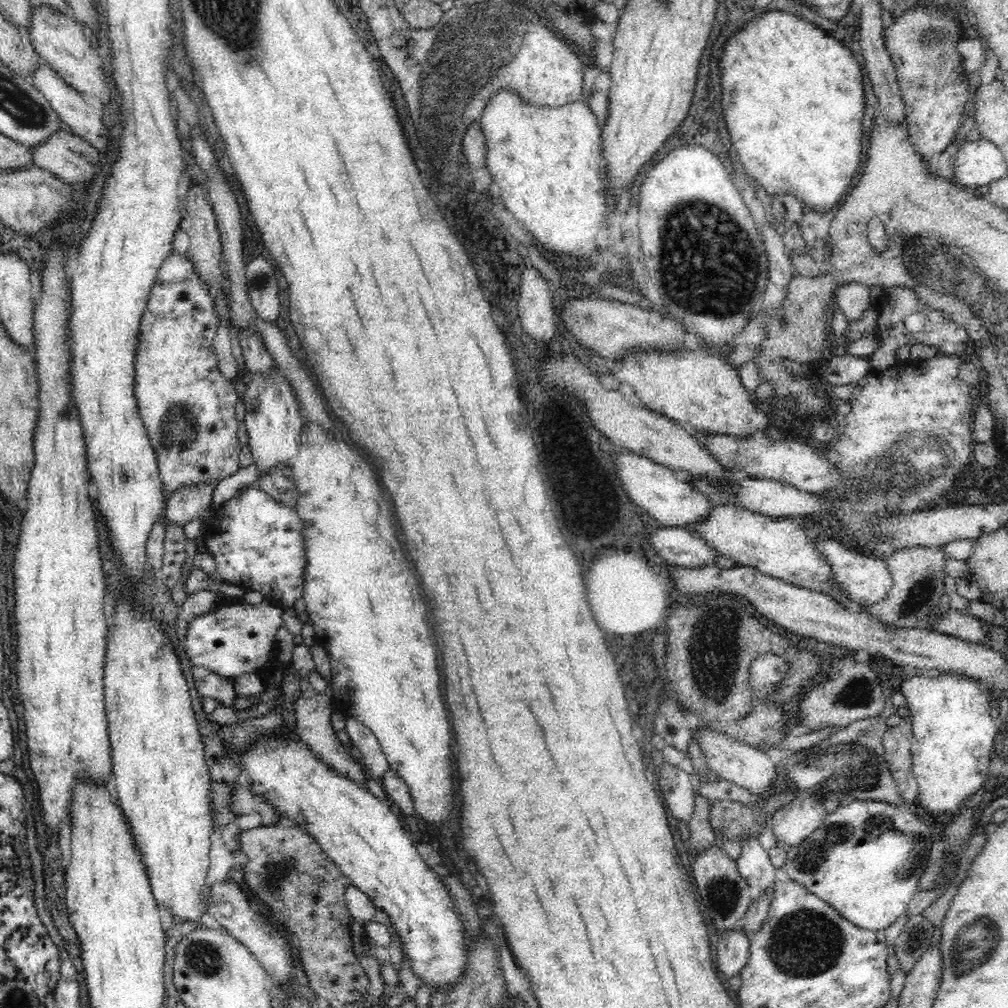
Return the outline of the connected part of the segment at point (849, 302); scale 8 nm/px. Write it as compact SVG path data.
M850 282L838 286L836 294L833 297L833 307L843 311L849 322L860 320L864 312L870 308L874 302L874 295L871 294L870 286L860 284L859 282Z

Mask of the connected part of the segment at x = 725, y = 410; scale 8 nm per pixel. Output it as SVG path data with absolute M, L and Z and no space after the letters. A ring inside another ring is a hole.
M702 345L695 351L646 350L633 357L628 354L622 360L609 361L606 366L610 366L610 374L618 378L620 384L628 384L637 391L647 408L673 421L688 424L695 434L730 435L744 439L772 426L768 416L758 408L755 396L748 394L742 385L738 369L726 360L712 356L712 352Z

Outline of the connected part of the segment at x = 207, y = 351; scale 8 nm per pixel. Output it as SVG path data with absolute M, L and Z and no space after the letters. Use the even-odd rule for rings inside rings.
M176 252L170 254L160 266L148 298L147 310L140 319L139 347L135 356L135 398L144 427L156 449L160 479L163 480L166 494L202 481L218 484L241 467L241 443L237 437L238 420L235 409L240 399L234 385L218 369L212 338L219 320L214 312L214 297L207 284L200 280L191 258L180 256Z

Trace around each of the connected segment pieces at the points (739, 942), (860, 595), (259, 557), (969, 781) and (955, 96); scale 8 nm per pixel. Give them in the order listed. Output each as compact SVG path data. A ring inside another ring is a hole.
M724 930L716 950L717 970L729 978L740 976L750 956L751 944L746 930Z
M818 536L816 538L816 544L820 546L820 551L827 557L828 564L831 564L832 573L835 573L835 580L838 581L838 584L842 586L852 598L855 598L856 602L867 602L868 606L874 606L876 603L887 599L890 595L891 589L893 588L893 582L890 569L888 569L884 556L878 557L878 554L877 556L872 556L872 554L850 551L846 549L844 545L838 543L838 541L827 537Z
M254 484L222 504L211 518L206 548L218 562L218 576L244 591L260 592L277 606L294 607L304 592L305 546L296 509L274 500Z
M944 672L932 678L906 677L900 684L912 720L911 753L919 787L918 806L932 818L951 818L991 777L990 755L999 720L990 715L990 699L983 693L985 686L977 680Z
M919 7L902 12L894 18L893 24L884 28L884 43L888 54L892 57L896 67L897 82L902 91L904 101L906 125L909 133L909 140L921 159L928 163L932 156L942 154L952 143L956 132L959 132L962 125L962 116L967 100L971 95L971 77L964 72L962 67L962 55L958 52L956 45L962 38L960 13L947 8Z

